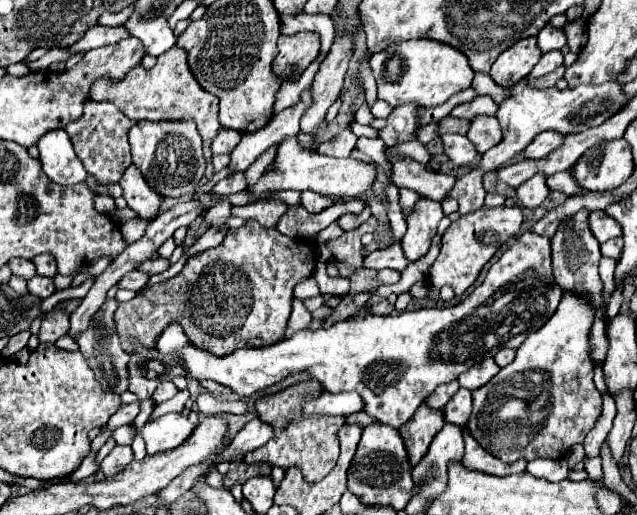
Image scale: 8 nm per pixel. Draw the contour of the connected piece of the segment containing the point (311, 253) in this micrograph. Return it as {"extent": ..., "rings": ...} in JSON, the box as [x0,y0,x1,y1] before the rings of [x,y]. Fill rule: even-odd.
{"extent":[114,221,316,357],"rings":[[[248,221],[242,229],[230,229],[224,243],[188,259],[184,269],[158,285],[146,287],[142,295],[120,303],[114,321],[122,349],[130,355],[138,347],[156,349],[156,341],[170,323],[180,323],[188,341],[216,357],[242,347],[266,347],[284,337],[292,311],[292,289],[308,279],[316,265],[316,249],[286,237],[276,229]]]}

